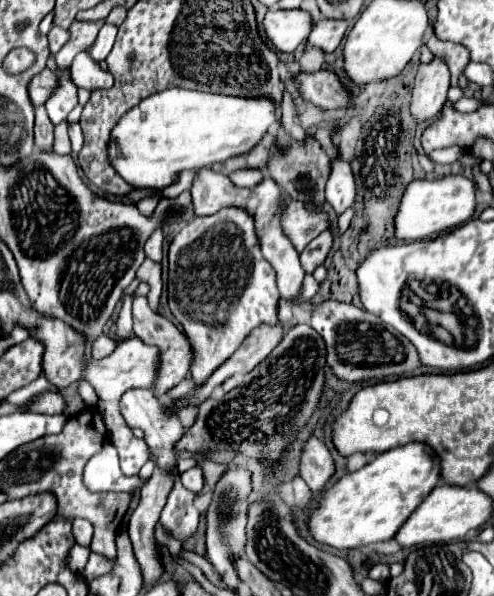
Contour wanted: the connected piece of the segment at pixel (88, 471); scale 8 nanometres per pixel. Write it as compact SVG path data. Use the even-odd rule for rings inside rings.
M106 442L102 452L98 452L98 456L92 456L84 468L84 484L86 488L90 488L90 492L134 492L134 490L144 488L146 482L148 480L142 480L140 476L122 474L120 464L118 464L118 454L112 442Z

